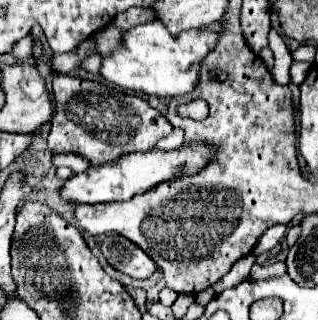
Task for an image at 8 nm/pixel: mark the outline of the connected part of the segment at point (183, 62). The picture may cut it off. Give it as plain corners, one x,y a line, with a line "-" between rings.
156,20
150,24
140,24
124,32
124,46
114,50
104,58
100,74
118,84
120,88
142,92
148,96
186,96
200,80
200,62
218,44
222,32
208,28
190,28
178,36
170,36
166,26

